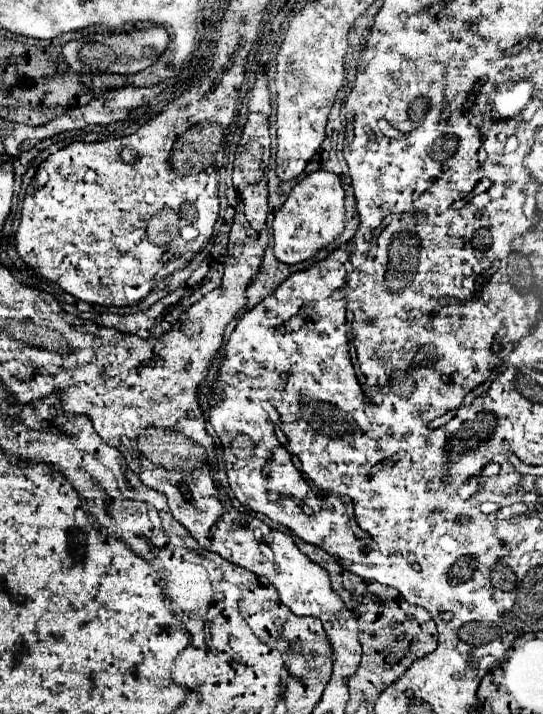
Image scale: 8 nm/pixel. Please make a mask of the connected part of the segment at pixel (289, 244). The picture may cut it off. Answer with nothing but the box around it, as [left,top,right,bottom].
[273,170,347,264]

